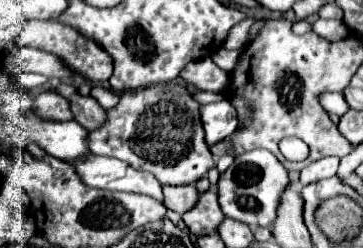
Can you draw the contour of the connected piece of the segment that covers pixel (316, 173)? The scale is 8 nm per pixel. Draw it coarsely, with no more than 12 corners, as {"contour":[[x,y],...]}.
{"contour":[[329,156],[300,173],[306,186],[335,176],[340,158]]}

